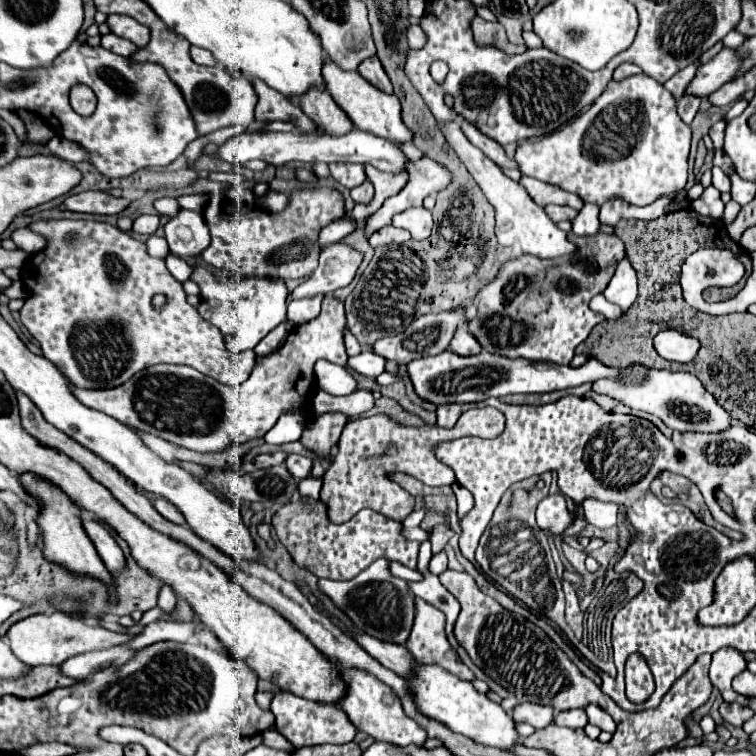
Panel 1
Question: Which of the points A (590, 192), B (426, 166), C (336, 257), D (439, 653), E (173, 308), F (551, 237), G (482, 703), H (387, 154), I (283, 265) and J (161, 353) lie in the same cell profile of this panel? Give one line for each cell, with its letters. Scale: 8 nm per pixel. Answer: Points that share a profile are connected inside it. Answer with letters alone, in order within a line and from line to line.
A
B
C
D
E J
F
G
H
I

